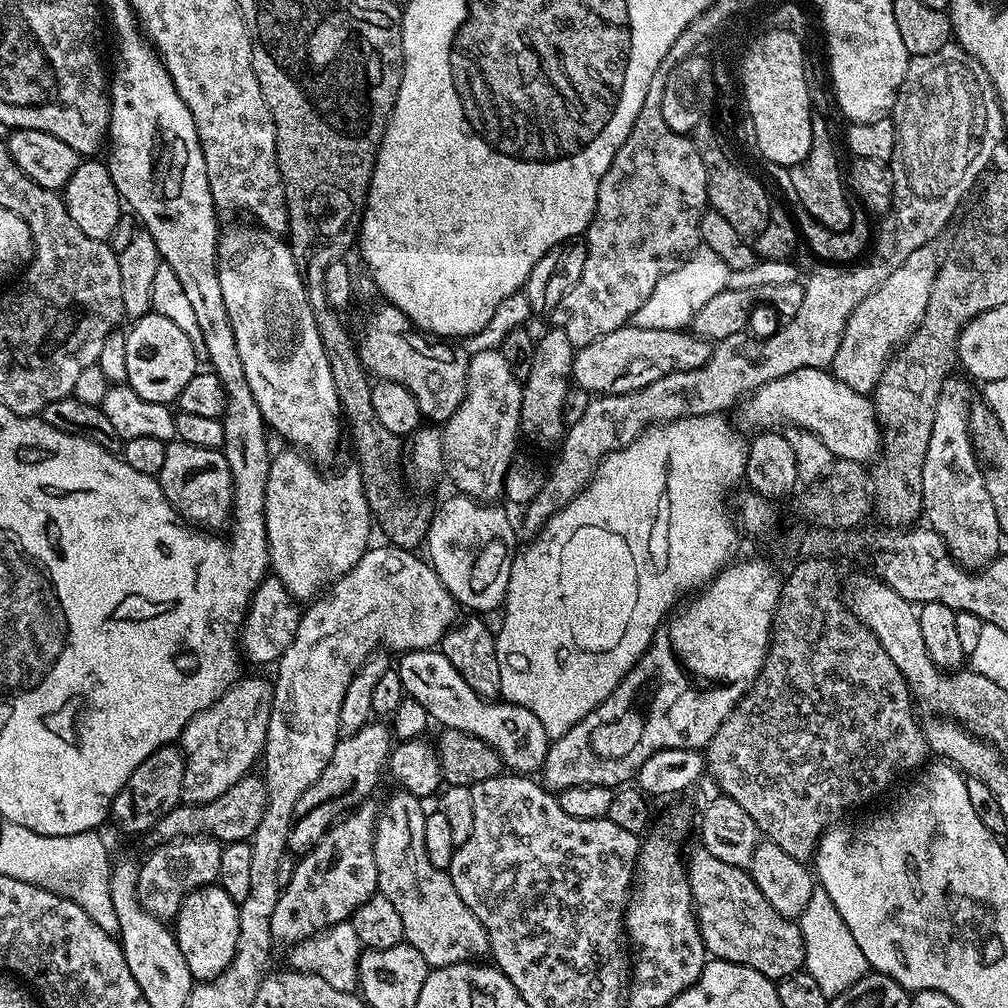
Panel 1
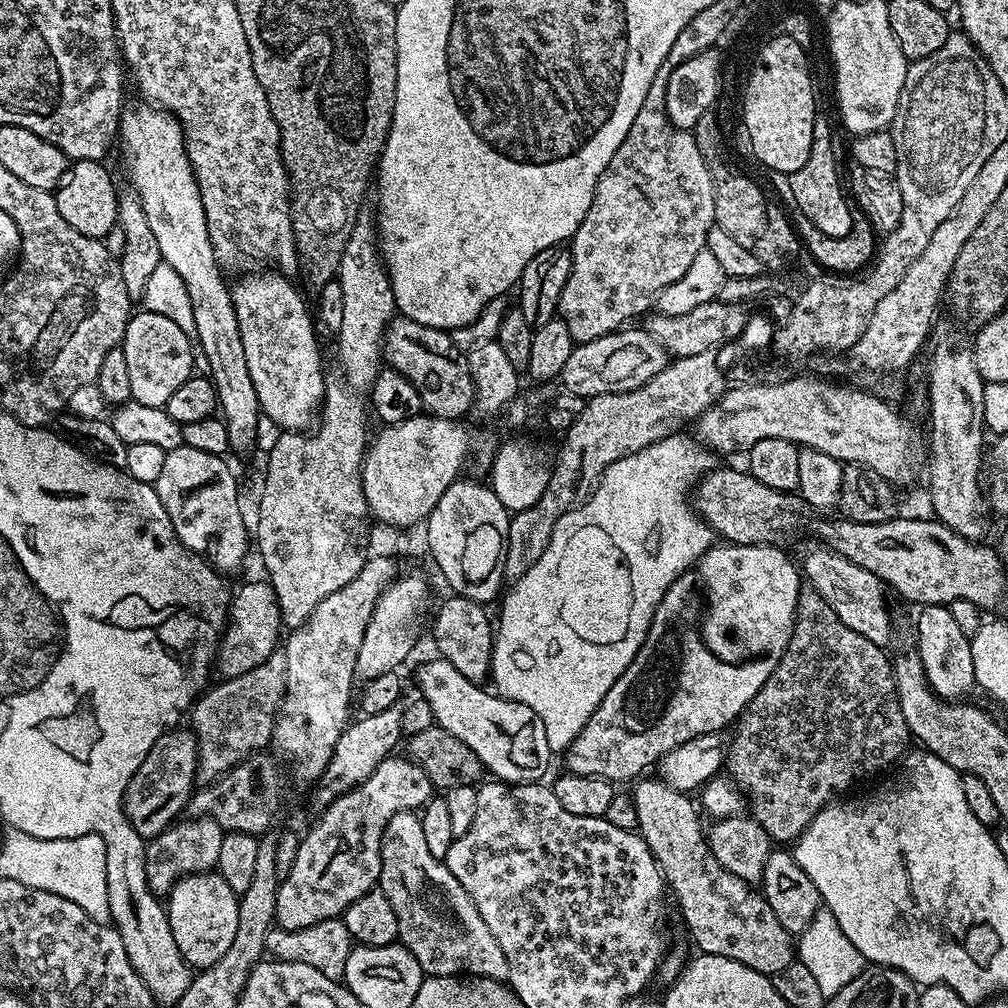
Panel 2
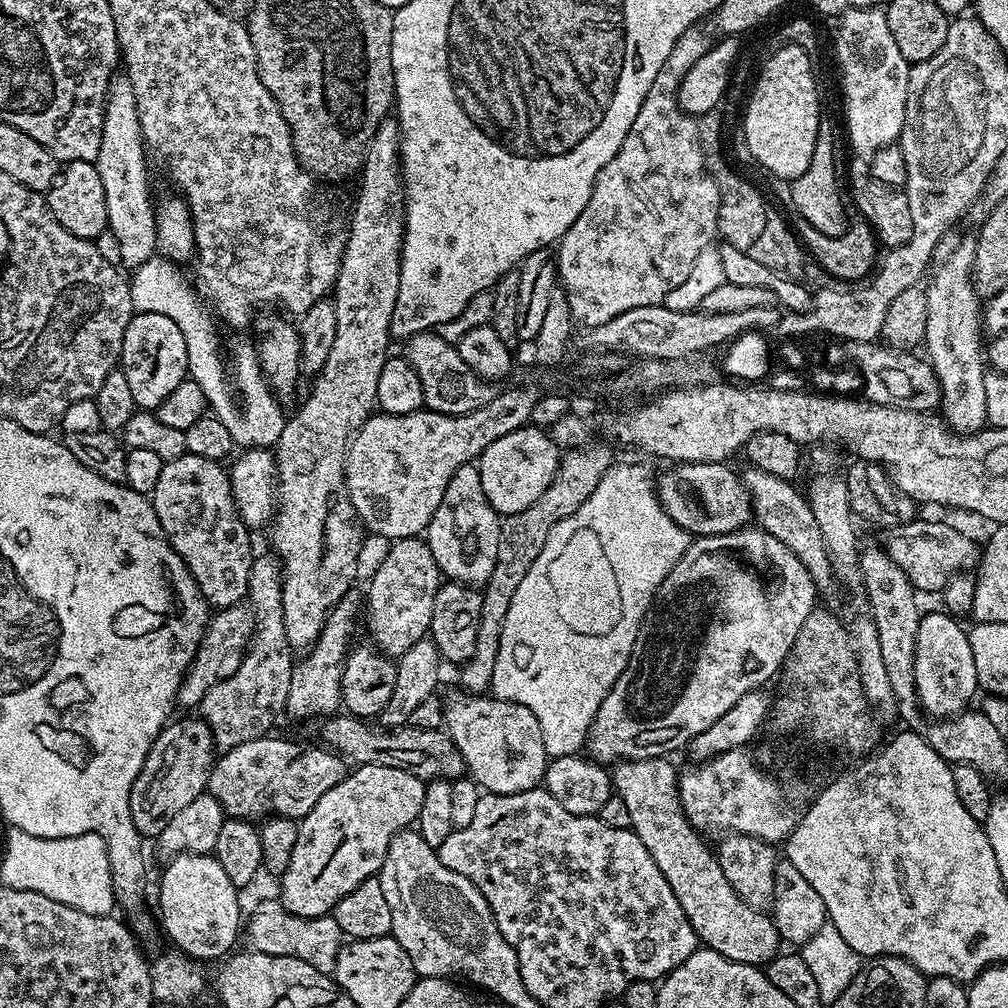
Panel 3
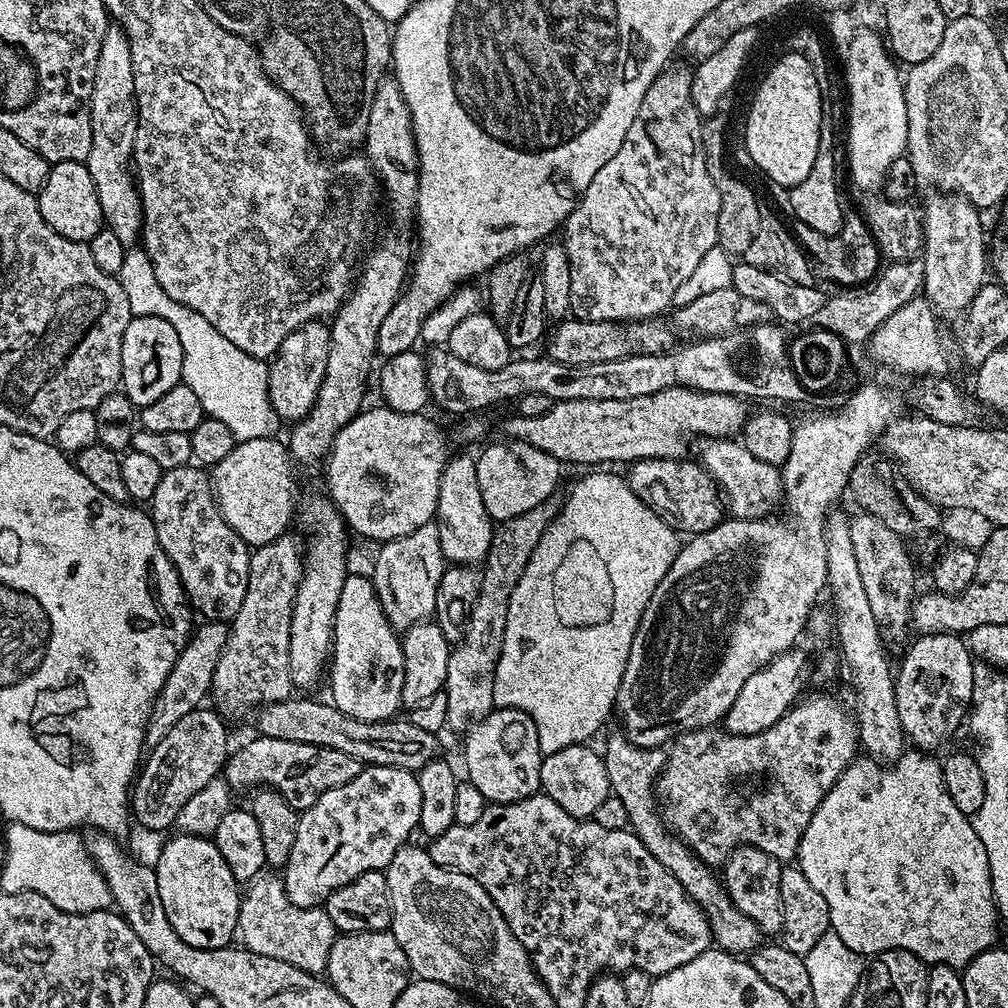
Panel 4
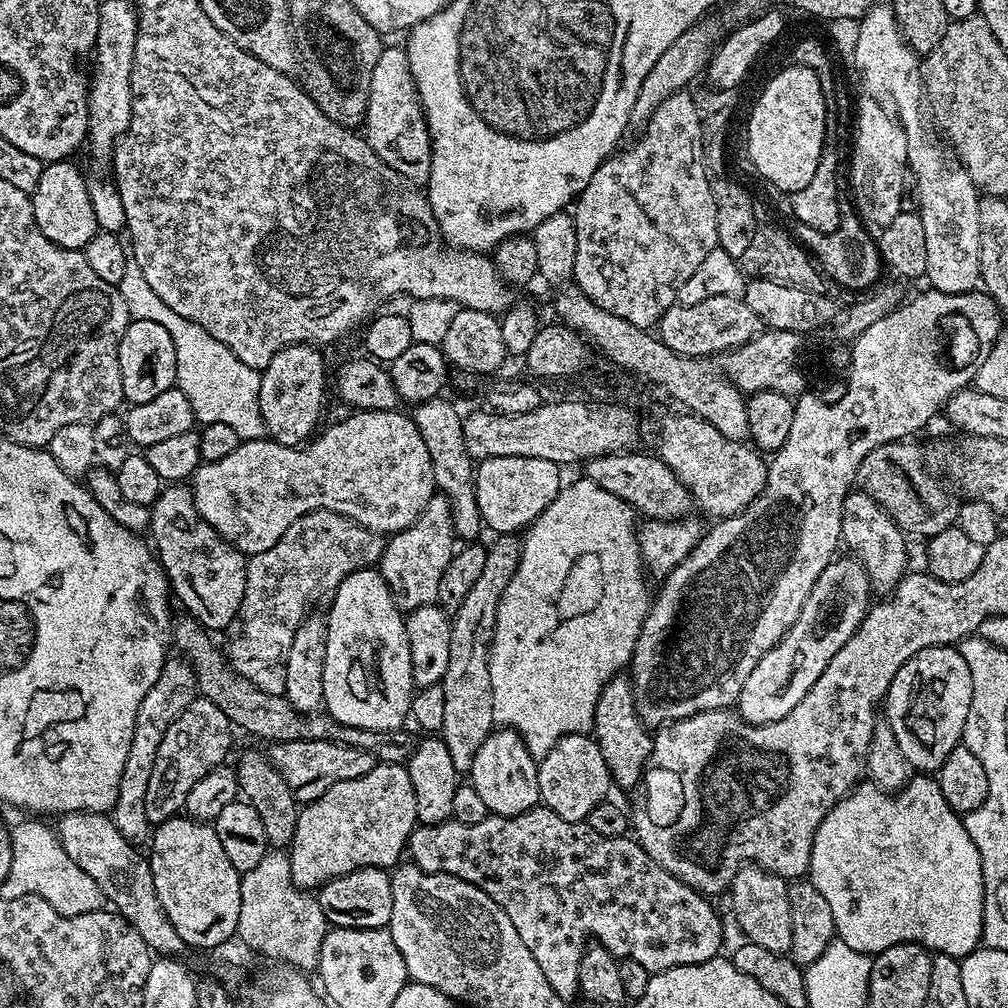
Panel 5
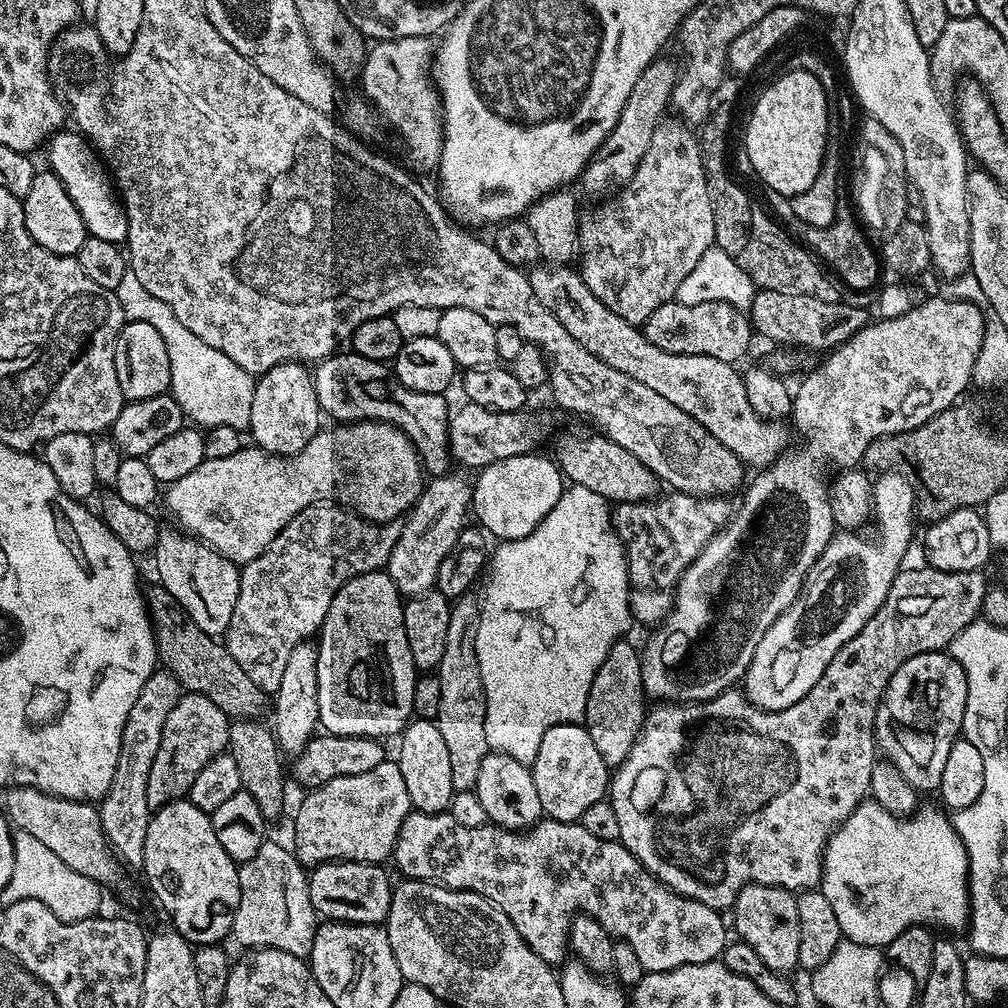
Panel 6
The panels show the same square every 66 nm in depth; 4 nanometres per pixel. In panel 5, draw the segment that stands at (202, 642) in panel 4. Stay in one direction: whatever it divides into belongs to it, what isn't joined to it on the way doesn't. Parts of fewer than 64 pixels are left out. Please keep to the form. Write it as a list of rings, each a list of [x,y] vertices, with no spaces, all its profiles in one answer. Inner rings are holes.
[[[178,656],[165,660],[162,670],[154,686],[150,688],[142,703],[138,706],[138,715],[135,719],[134,734],[131,736],[130,750],[127,752],[126,763],[123,766],[121,781],[118,786],[118,798],[110,815],[114,826],[118,826],[121,834],[130,841],[140,842],[150,832],[150,825],[146,818],[145,796],[147,783],[150,782],[151,771],[154,768],[154,759],[157,757],[158,746],[165,737],[169,724],[186,710],[198,698],[195,669],[184,659]]]

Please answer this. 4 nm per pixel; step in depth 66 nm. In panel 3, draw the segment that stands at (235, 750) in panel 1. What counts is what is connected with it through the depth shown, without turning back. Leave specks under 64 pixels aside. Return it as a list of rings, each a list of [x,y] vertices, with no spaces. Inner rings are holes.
[[[257,555],[250,566],[246,600],[254,621],[251,647],[247,649],[238,670],[210,686],[198,707],[199,715],[210,726],[210,734],[220,752],[228,752],[234,746],[242,746],[242,742],[269,735],[273,731],[272,723],[276,715],[288,707],[294,653],[282,622],[280,561],[275,555],[267,555]]]

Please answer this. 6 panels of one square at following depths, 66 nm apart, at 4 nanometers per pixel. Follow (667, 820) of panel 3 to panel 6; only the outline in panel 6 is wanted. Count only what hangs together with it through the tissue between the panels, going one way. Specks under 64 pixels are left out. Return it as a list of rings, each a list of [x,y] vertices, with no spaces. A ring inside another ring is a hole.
[[[621,638],[606,656],[606,662],[602,662],[598,674],[594,674],[582,721],[590,738],[594,738],[594,746],[598,746],[598,754],[602,754],[602,762],[606,762],[612,770],[623,762],[626,754],[630,754],[636,737],[644,728],[646,715],[646,697],[640,669],[642,656],[630,641]]]

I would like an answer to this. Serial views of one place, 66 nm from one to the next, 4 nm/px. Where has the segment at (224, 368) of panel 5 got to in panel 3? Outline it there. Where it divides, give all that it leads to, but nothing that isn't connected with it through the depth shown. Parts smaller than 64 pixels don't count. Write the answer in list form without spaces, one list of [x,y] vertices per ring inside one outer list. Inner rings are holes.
[[[159,254],[142,262],[142,266],[135,269],[130,276],[133,309],[146,314],[166,314],[166,318],[170,318],[170,322],[174,322],[174,326],[182,330],[182,338],[186,338],[188,376],[198,382],[198,386],[202,386],[202,394],[206,394],[211,415],[218,417],[225,424],[226,430],[230,430],[233,445],[244,450],[275,449],[278,438],[282,438],[286,412],[280,409],[281,401],[268,387],[268,380],[260,368],[259,359],[252,355],[240,356],[236,360],[236,384],[240,387],[241,398],[244,399],[244,413],[240,413],[240,408],[232,397],[232,388],[228,385],[228,376],[224,373],[224,360],[220,357],[216,328],[212,324],[204,324],[205,305],[198,297],[197,291],[188,286],[176,268],[177,265],[173,261]]]

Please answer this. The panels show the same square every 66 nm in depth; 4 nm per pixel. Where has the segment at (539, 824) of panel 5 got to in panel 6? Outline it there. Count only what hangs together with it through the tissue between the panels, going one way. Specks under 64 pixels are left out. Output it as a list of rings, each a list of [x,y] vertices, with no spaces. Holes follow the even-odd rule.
[[[413,810],[409,812],[408,817],[402,822],[402,830],[398,830],[396,851],[394,853],[395,860],[396,868],[401,872],[399,874],[401,877],[410,880],[431,880],[437,884],[444,885],[445,888],[456,888],[460,892],[473,892],[489,900],[495,908],[502,910],[502,914],[506,914],[506,918],[510,918],[510,922],[514,922],[514,930],[518,930],[518,934],[522,934],[526,946],[530,946],[530,950],[534,950],[534,954],[538,954],[538,958],[542,958],[542,962],[553,966],[560,966],[565,963],[566,957],[570,952],[568,931],[572,926],[573,918],[581,914],[592,916],[598,922],[602,922],[602,926],[606,926],[606,930],[616,940],[626,941],[637,952],[638,959],[642,962],[645,972],[665,972],[666,970],[681,968],[682,966],[710,962],[723,957],[724,947],[730,943],[729,925],[728,928],[724,925],[724,920],[720,917],[723,915],[717,909],[710,906],[702,906],[702,902],[694,902],[690,898],[679,896],[677,892],[672,892],[662,881],[650,875],[642,866],[642,862],[638,862],[638,858],[634,858],[634,854],[630,854],[630,850],[626,850],[626,846],[621,844],[619,840],[594,838],[594,834],[589,834],[578,822],[563,824],[557,820],[541,818],[527,830],[500,828],[491,822],[477,828],[471,828],[470,826],[462,826],[462,822],[454,822],[451,811],[426,814],[425,812]]]

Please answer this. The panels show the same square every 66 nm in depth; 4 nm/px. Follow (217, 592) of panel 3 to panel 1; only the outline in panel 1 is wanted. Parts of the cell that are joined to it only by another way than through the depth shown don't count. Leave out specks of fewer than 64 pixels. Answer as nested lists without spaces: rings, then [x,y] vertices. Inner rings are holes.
[[[173,440],[166,443],[166,462],[162,462],[159,482],[170,506],[174,506],[177,517],[200,530],[220,530],[225,527],[232,499],[232,467],[226,462],[223,451],[206,450],[203,446],[190,446],[190,442]]]

